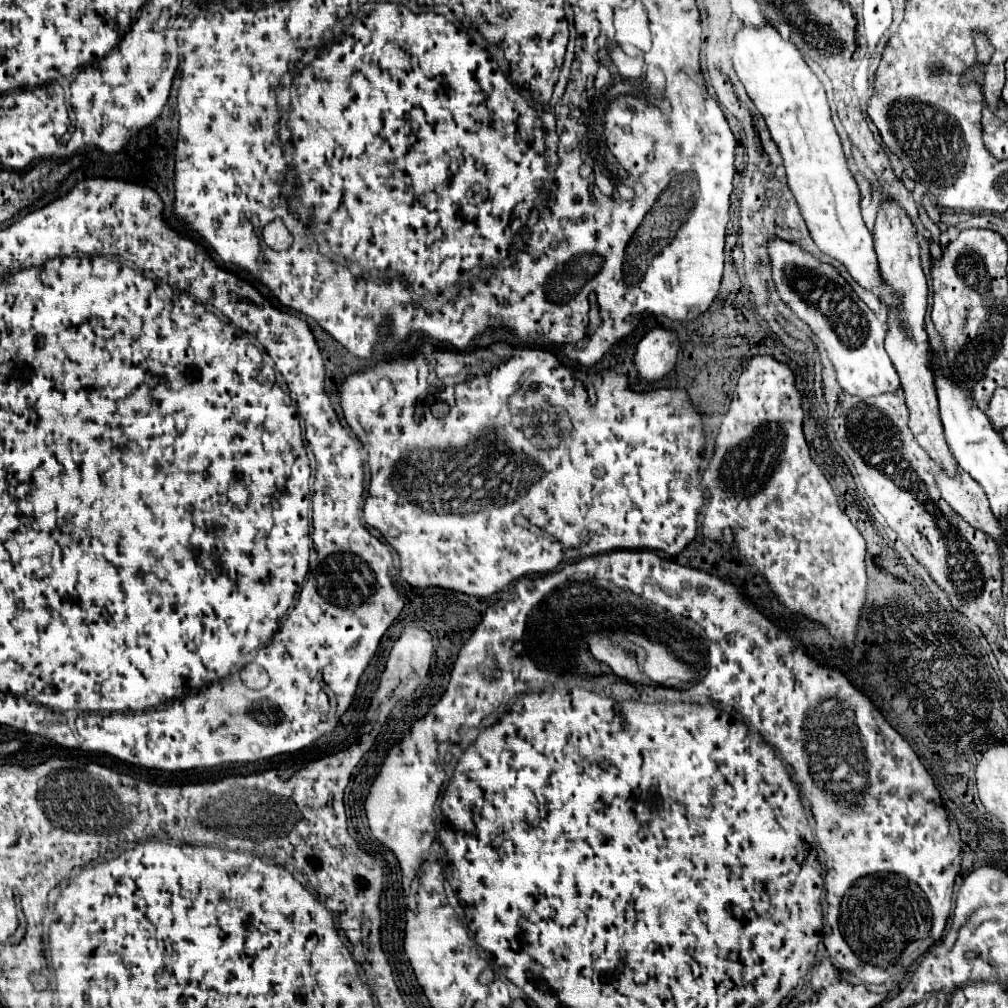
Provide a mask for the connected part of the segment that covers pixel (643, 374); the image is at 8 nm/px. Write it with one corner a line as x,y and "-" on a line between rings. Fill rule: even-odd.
654,328
638,344
634,354
634,368
638,378
646,384
654,384
664,378
676,364
678,356
678,338
676,334

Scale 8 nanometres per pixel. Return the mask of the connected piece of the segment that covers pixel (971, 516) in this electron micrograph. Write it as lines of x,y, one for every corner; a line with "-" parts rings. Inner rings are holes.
938,470
936,474
938,488
942,498
974,528
990,534
994,540
1002,542
1000,522
994,518
984,490
970,478
966,472
958,472
956,476
946,476
946,470

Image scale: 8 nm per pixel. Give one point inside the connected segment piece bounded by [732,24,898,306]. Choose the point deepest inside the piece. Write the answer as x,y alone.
773,72

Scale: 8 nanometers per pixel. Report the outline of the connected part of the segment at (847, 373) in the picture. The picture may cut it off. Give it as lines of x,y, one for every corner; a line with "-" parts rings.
770,238
768,254
772,280
780,300
820,338
840,388
860,398
896,392
900,380
884,350
886,324
854,294
852,286
840,276
840,272
832,264
824,264
812,254
806,254
802,246
790,240

